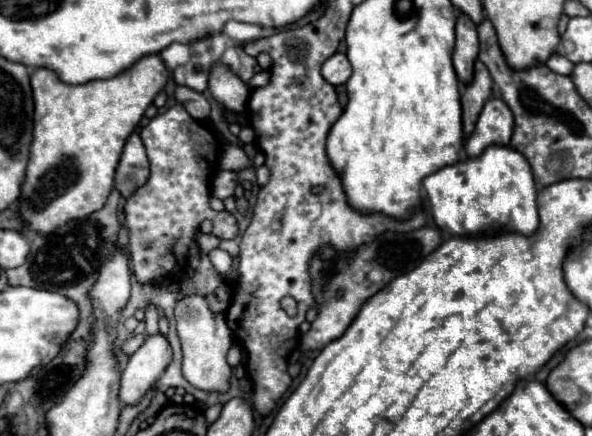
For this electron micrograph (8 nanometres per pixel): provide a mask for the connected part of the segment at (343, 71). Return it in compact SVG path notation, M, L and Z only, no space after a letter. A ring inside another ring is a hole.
M335 53L333 57L329 57L323 67L321 67L321 75L331 83L331 85L343 85L347 83L347 79L351 77L351 63L343 53Z

